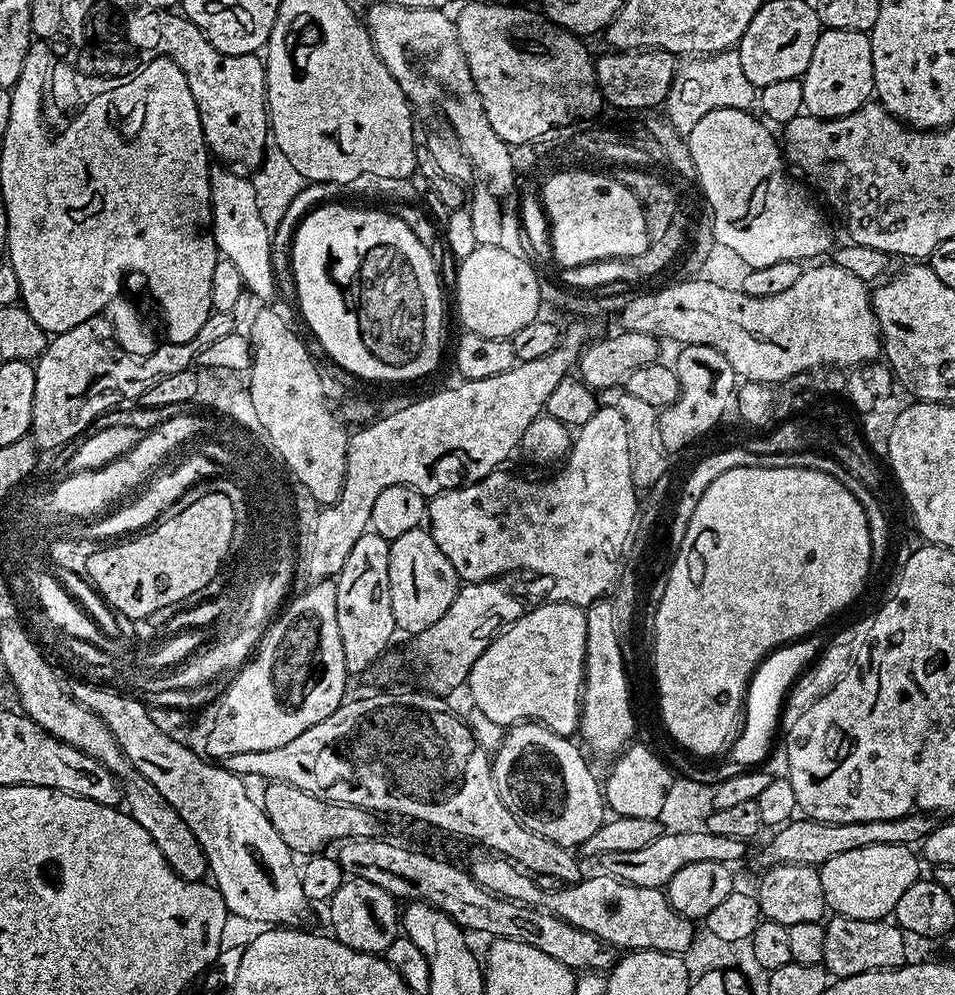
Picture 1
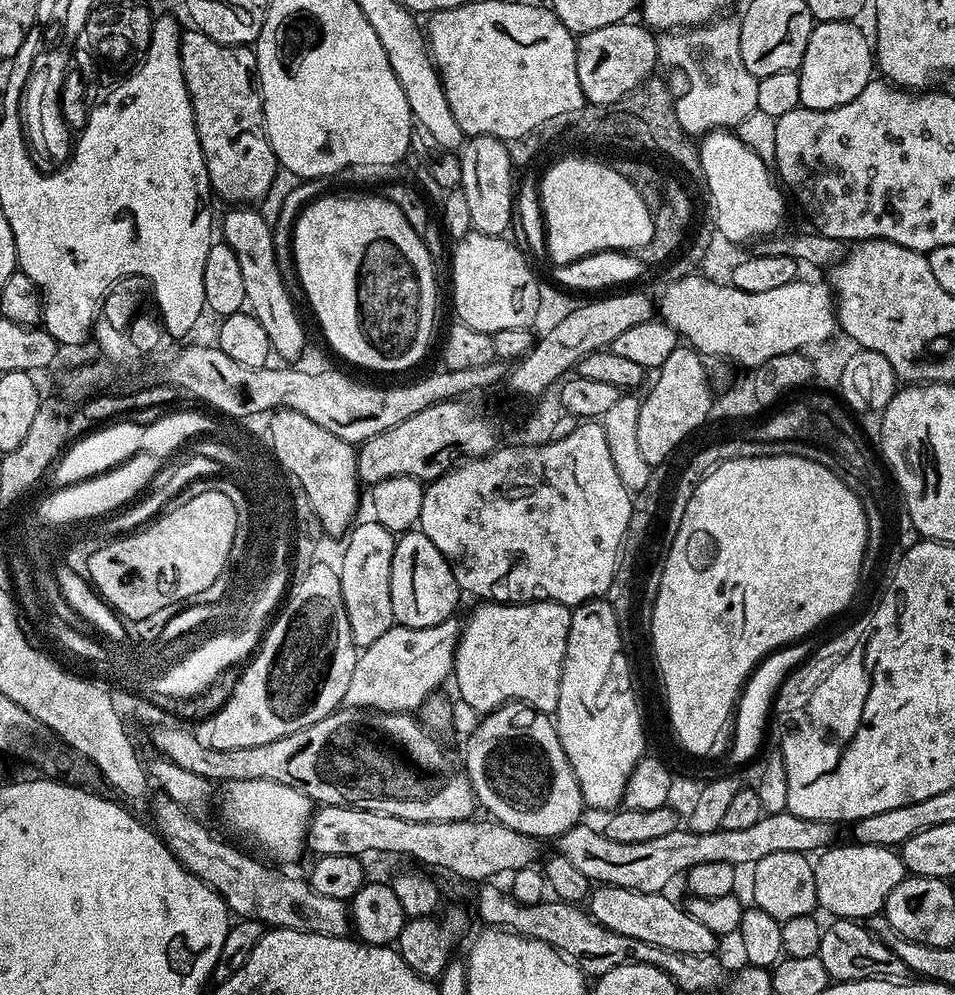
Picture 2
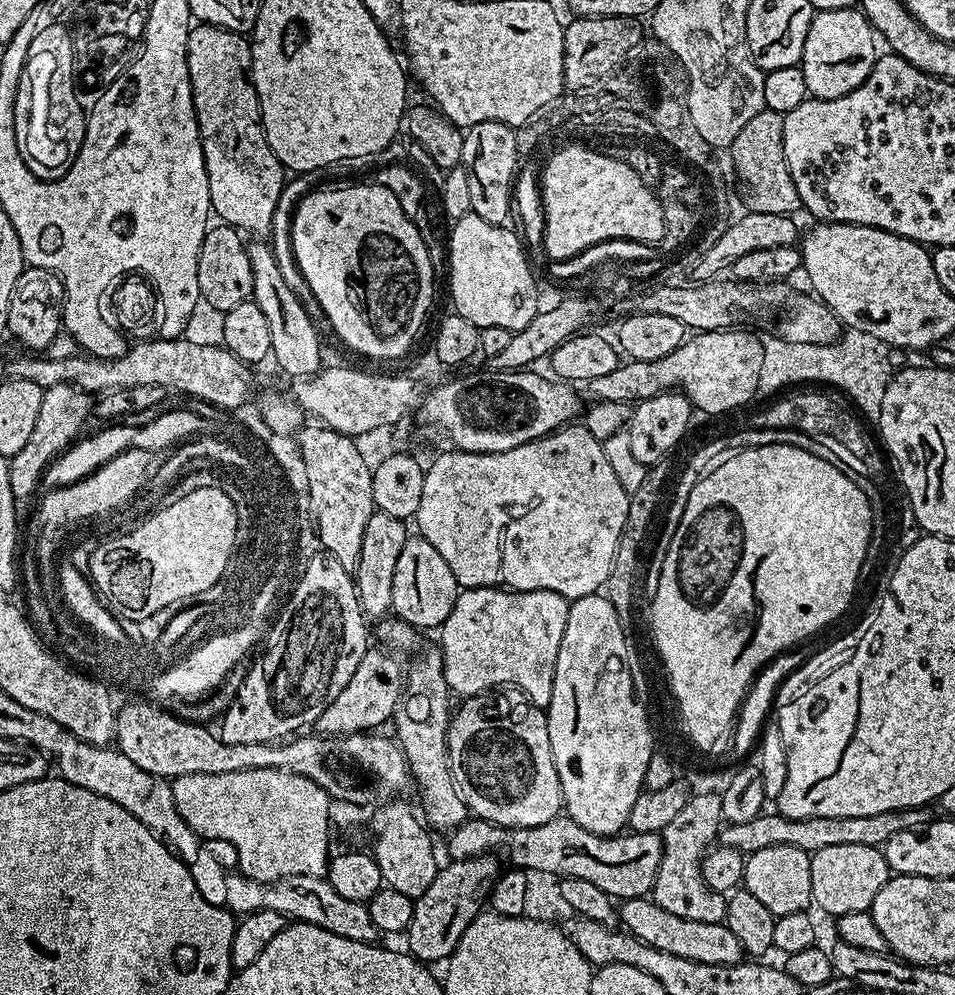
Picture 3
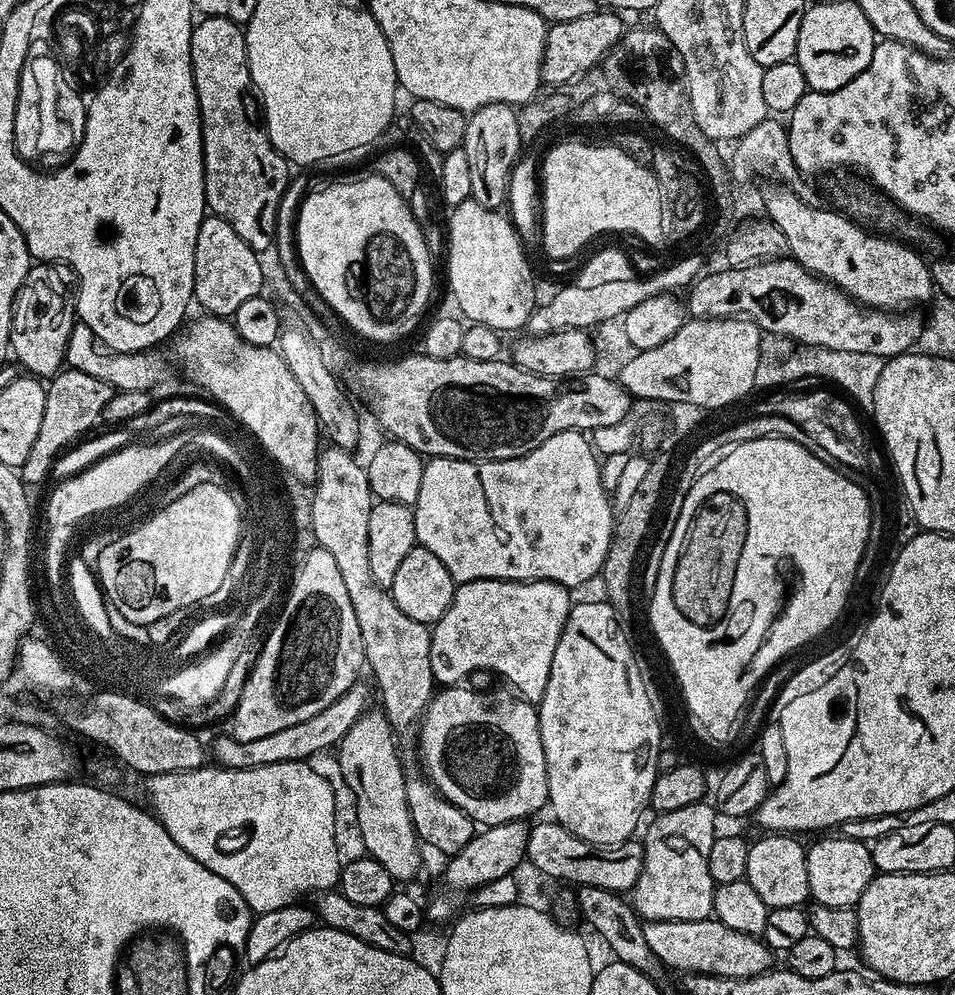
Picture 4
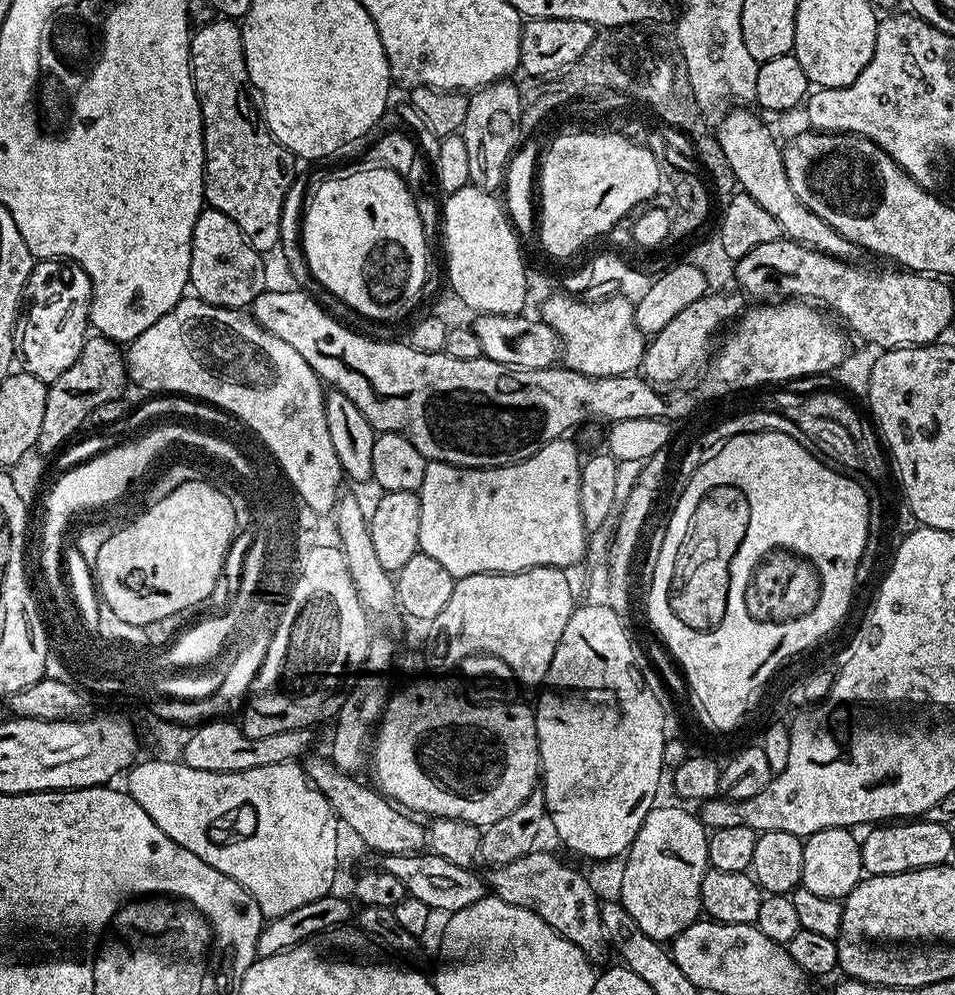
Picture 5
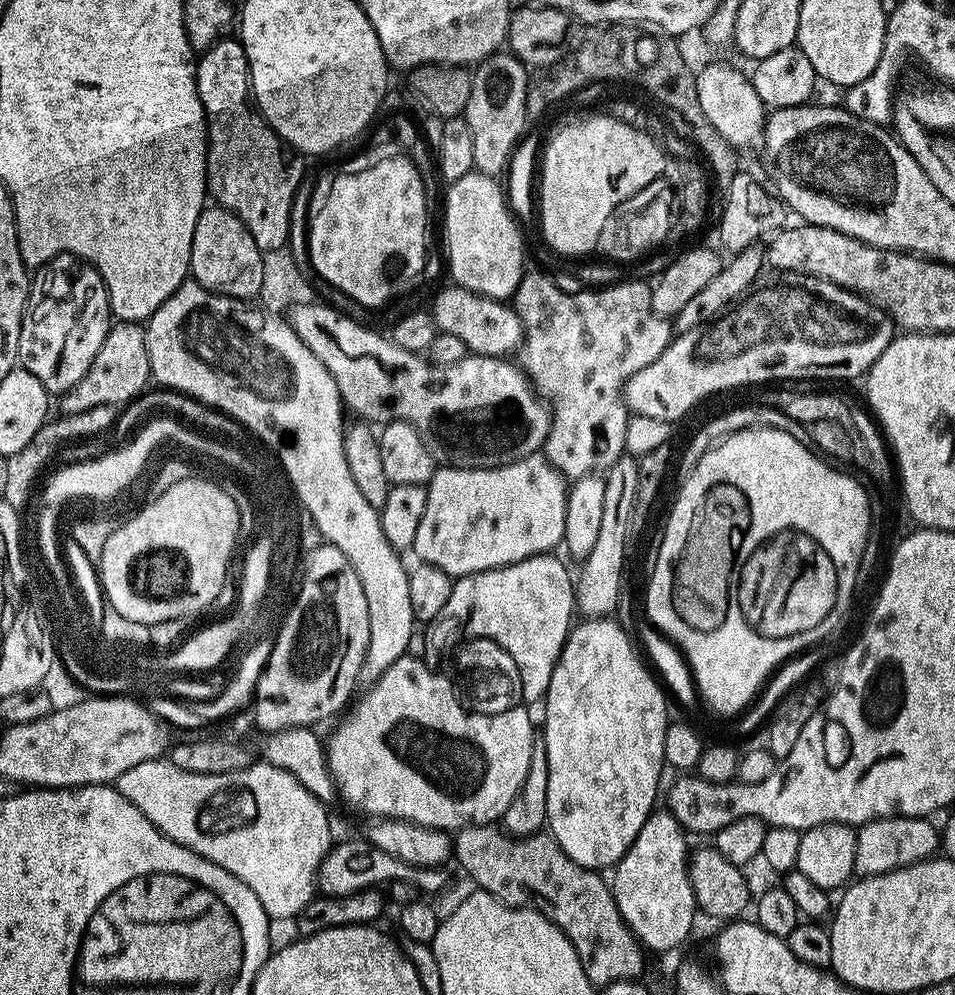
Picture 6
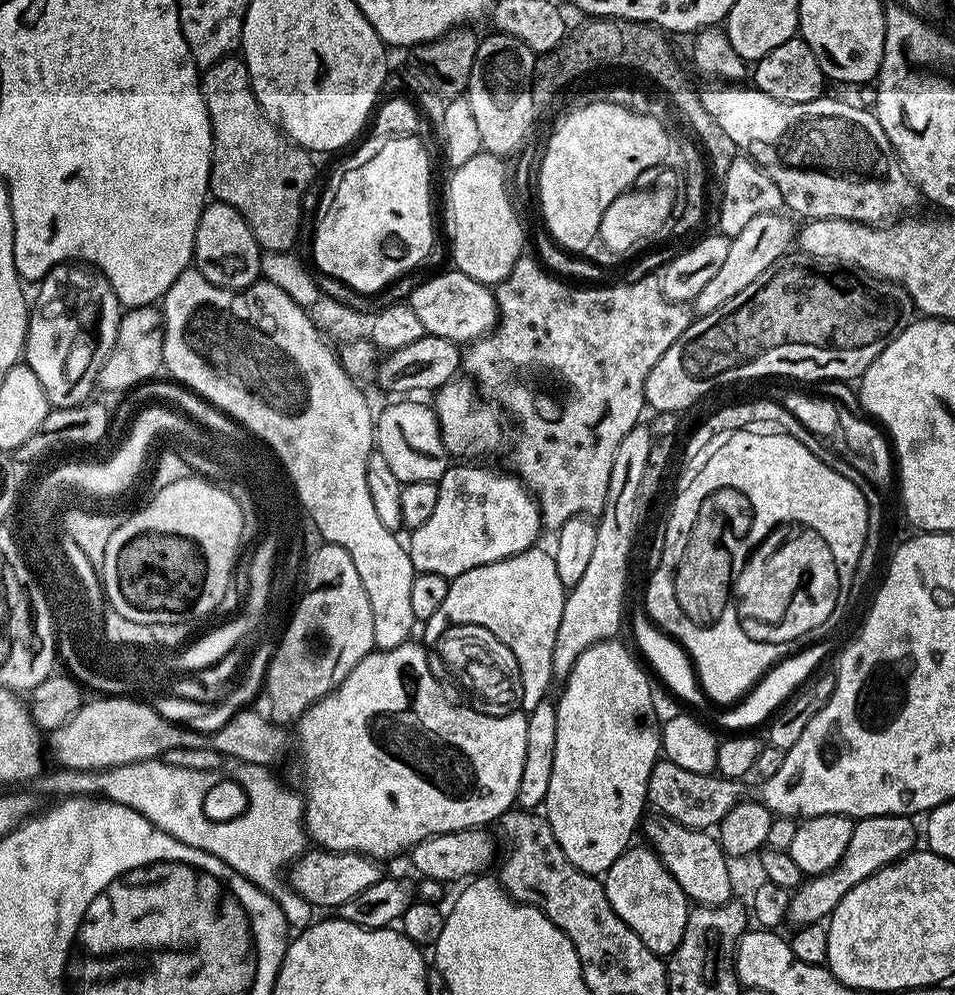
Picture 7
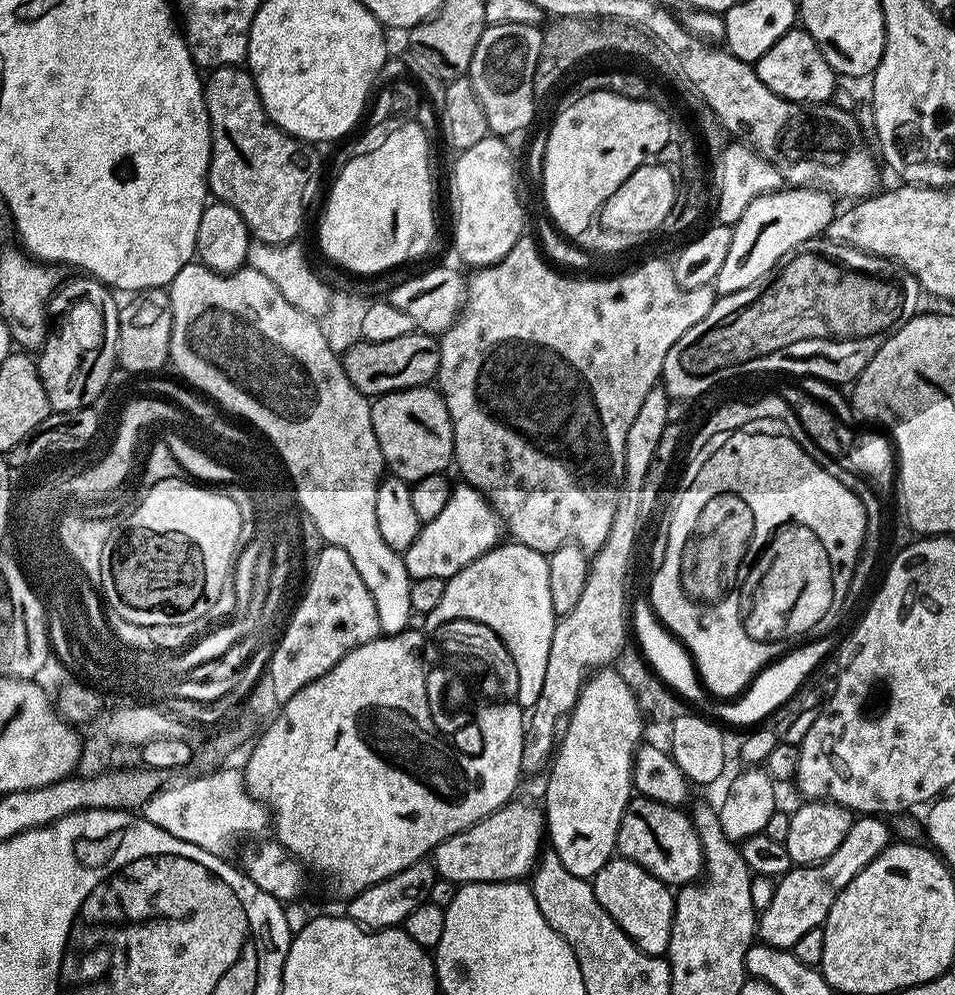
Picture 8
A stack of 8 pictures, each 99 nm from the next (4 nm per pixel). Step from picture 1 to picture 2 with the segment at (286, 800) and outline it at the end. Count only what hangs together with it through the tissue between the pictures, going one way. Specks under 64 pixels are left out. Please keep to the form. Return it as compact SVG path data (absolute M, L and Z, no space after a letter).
M326 804L313 811L306 844L309 849L313 848L316 856L346 854L364 858L367 852L393 852L396 856L409 856L452 876L475 882L491 881L499 872L511 874L533 867L541 859L541 841L537 837L497 824L491 818L480 819L414 822L381 812Z

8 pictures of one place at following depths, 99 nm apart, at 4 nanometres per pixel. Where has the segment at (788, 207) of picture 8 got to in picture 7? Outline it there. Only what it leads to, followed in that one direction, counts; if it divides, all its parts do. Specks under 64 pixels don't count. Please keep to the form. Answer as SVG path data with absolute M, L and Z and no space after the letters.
M771 212L754 218L749 225L742 229L742 234L729 239L726 259L723 260L722 267L718 269L718 274L714 274L714 278L710 278L710 282L706 282L706 286L702 286L702 290L696 295L695 315L697 317L705 316L726 306L726 302L730 302L730 298L734 298L734 294L746 290L746 286L750 286L750 282L754 282L754 278L758 278L758 274L762 274L762 270L769 268L774 261L789 251L788 243L791 240L793 243L794 228L792 232L792 224L784 217L784 214Z

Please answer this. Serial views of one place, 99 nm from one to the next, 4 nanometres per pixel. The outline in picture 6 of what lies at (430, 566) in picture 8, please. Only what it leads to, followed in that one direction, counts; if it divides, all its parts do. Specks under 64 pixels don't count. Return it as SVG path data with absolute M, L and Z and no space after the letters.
M542 454L527 456L513 464L498 466L497 468L450 468L447 466L437 467L432 474L432 479L426 485L428 497L426 498L426 510L422 514L422 522L418 525L418 534L414 534L414 542L411 551L420 555L419 559L425 564L433 564L453 578L469 576L482 570L501 568L507 564L517 564L531 556L543 556L561 547L564 531L566 530L566 498L568 497L569 485L566 477L551 464Z

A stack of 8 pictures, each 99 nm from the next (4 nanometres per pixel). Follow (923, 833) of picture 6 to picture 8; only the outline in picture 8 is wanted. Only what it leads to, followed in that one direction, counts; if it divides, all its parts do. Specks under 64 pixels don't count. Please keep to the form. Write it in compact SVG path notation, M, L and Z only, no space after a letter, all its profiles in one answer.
M864 814L853 819L842 846L838 846L830 858L820 864L793 866L781 875L775 881L776 893L770 900L770 906L759 913L759 939L775 948L790 950L798 938L806 934L806 930L821 927L830 914L830 906L834 906L834 898L838 898L838 894L846 890L846 886L850 886L850 882L854 882L854 878L858 878L858 874L862 874L862 870L866 870L866 866L870 866L870 862L874 862L874 858L878 858L878 854L882 854L882 850L893 843L893 829L888 829L884 820L887 819L880 814Z

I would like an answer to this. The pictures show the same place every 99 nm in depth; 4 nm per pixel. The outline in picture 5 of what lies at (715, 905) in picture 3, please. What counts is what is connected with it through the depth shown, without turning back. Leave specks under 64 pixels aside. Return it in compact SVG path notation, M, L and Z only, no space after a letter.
M657 806L646 814L634 842L623 857L624 869L620 872L620 904L638 922L642 934L661 942L671 942L686 926L701 919L702 909L700 895L702 894L702 878L709 870L708 838L710 832L700 821L695 811L687 812L684 808L663 808Z

